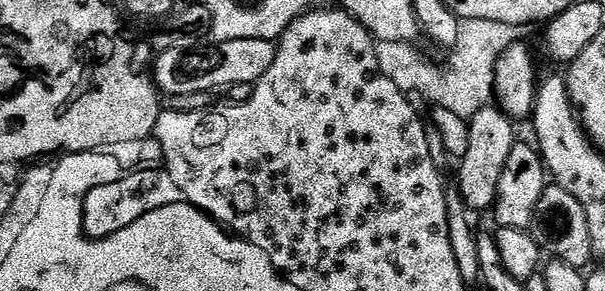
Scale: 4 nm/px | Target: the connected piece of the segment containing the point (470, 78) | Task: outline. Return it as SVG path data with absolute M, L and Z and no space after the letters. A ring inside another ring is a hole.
M463 19L458 26L457 45L454 53L460 59L460 66L442 69L424 58L411 42L384 41L377 43L377 59L382 74L407 95L422 96L437 109L448 109L464 119L474 118L494 98L495 66L500 56L518 40L517 27L502 21Z

